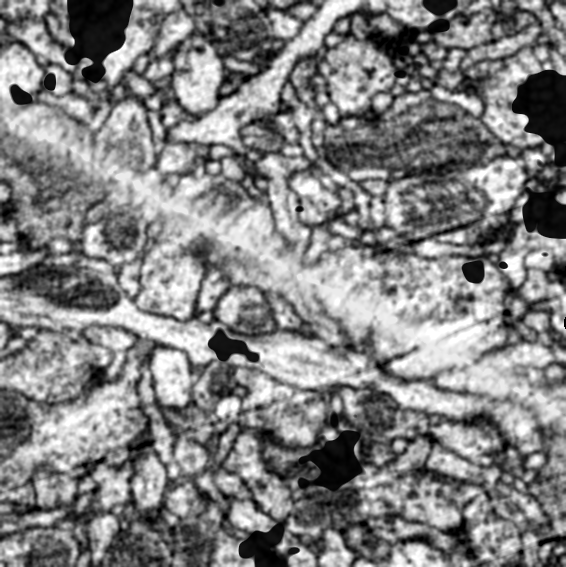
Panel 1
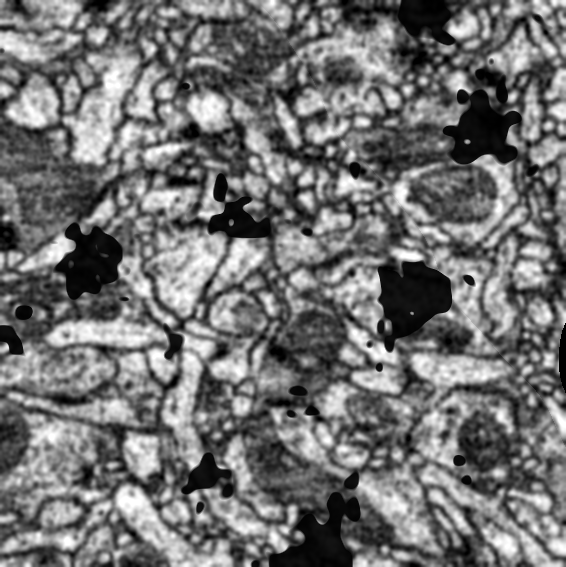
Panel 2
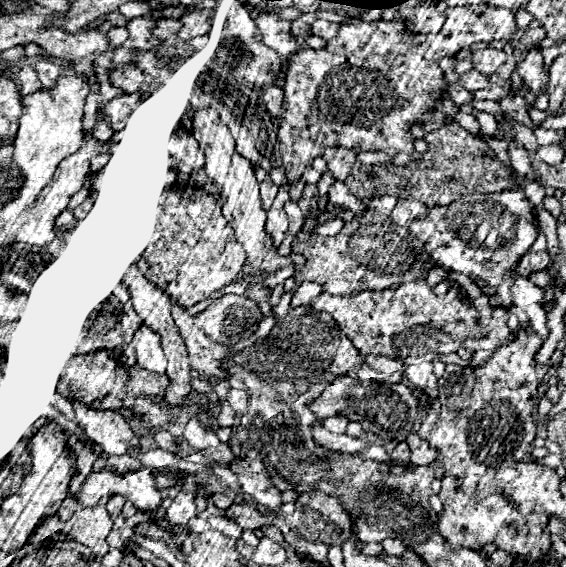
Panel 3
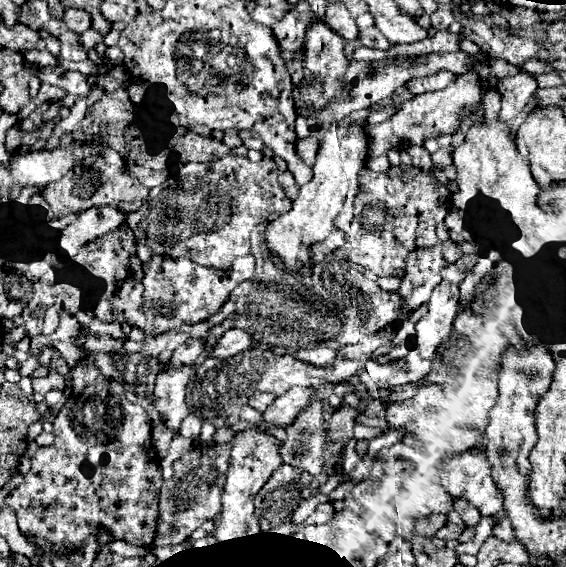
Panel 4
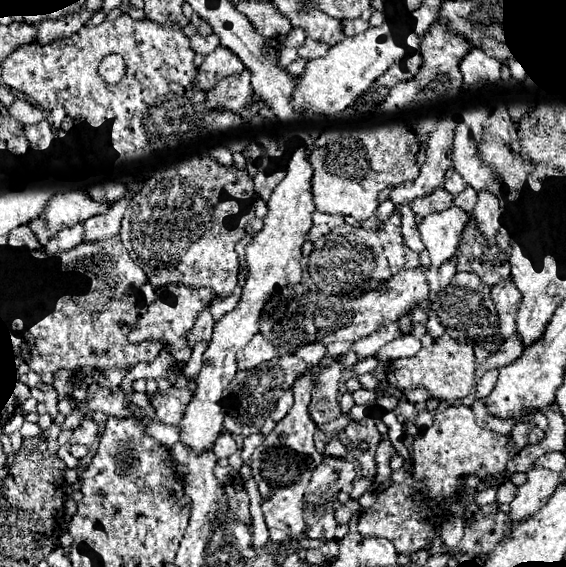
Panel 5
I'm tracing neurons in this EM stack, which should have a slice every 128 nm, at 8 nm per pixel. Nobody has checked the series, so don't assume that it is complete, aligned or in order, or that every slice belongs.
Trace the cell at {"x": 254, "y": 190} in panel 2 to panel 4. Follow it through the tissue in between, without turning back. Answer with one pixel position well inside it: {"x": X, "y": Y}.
{"x": 307, "y": 148}

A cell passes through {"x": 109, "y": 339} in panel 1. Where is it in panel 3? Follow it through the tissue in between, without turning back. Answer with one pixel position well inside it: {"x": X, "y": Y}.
{"x": 140, "y": 383}

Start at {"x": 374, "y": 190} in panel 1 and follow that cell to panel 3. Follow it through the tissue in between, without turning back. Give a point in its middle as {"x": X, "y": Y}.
{"x": 408, "y": 210}

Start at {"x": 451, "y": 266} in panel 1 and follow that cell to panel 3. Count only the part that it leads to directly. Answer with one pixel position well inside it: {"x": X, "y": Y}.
{"x": 409, "y": 322}

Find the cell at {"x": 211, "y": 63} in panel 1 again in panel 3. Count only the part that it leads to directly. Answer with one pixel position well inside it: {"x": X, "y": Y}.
{"x": 235, "y": 179}

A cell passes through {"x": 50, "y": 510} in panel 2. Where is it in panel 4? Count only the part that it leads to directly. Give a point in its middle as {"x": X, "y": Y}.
{"x": 492, "y": 552}

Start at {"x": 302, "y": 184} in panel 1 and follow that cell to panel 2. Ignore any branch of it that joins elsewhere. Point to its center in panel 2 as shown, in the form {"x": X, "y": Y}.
{"x": 326, "y": 220}

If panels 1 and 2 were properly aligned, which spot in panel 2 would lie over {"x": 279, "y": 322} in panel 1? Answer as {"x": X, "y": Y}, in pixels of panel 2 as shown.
{"x": 280, "y": 329}

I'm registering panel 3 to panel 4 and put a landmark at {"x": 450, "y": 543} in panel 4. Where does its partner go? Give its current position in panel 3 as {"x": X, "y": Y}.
{"x": 134, "y": 521}

